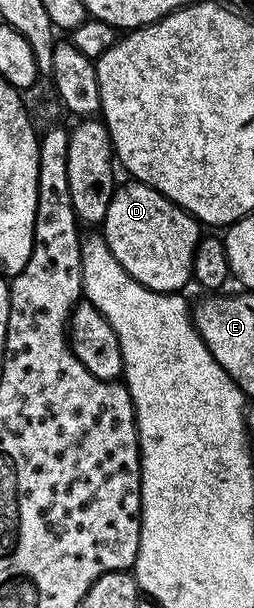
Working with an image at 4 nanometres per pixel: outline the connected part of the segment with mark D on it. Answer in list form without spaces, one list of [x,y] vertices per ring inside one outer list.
[[[128,182],[114,190],[111,205],[107,205],[103,224],[107,245],[111,245],[115,261],[149,291],[180,292],[181,286],[193,278],[193,258],[203,238],[202,224],[146,183]]]

